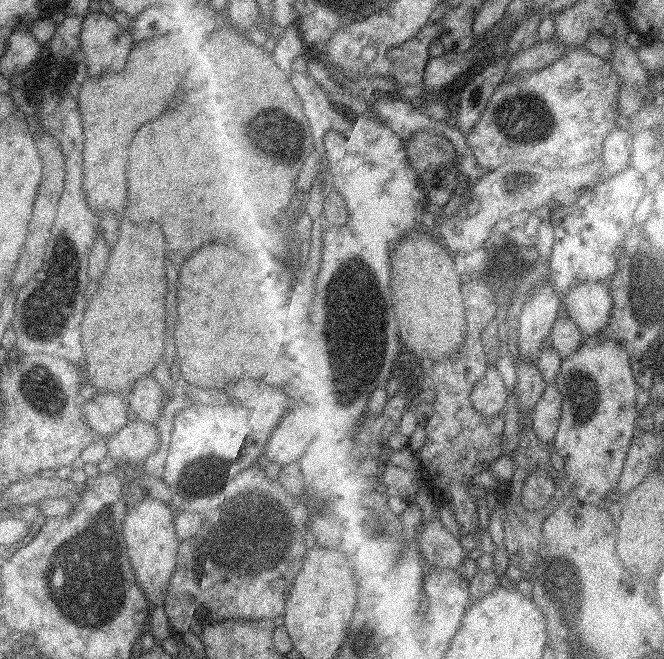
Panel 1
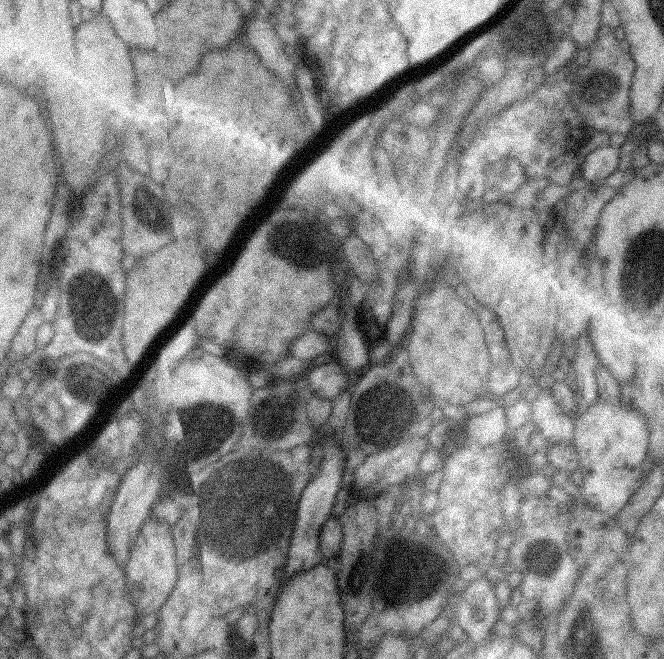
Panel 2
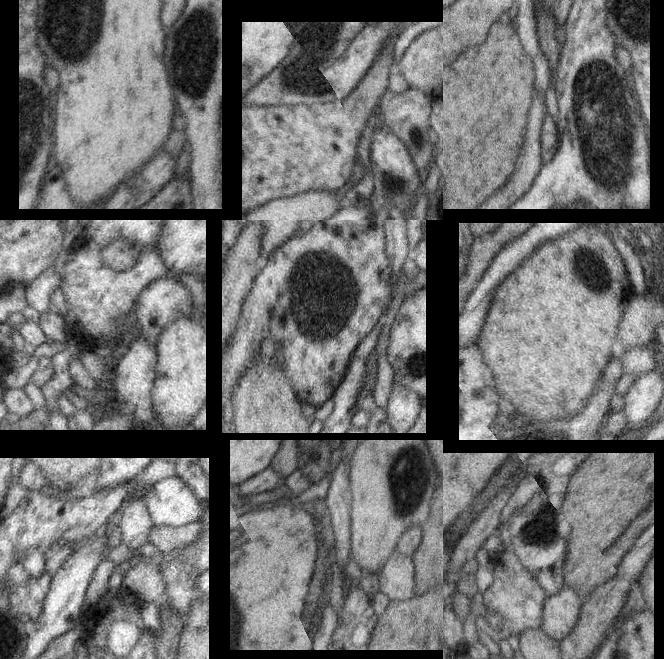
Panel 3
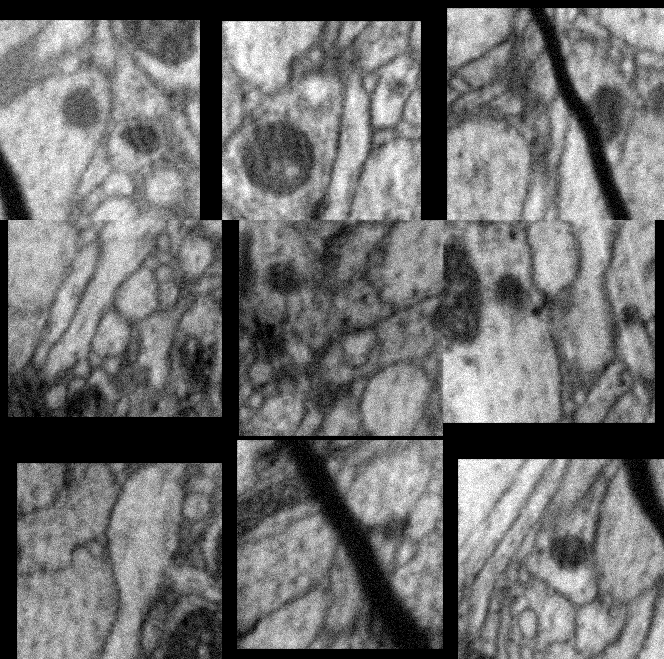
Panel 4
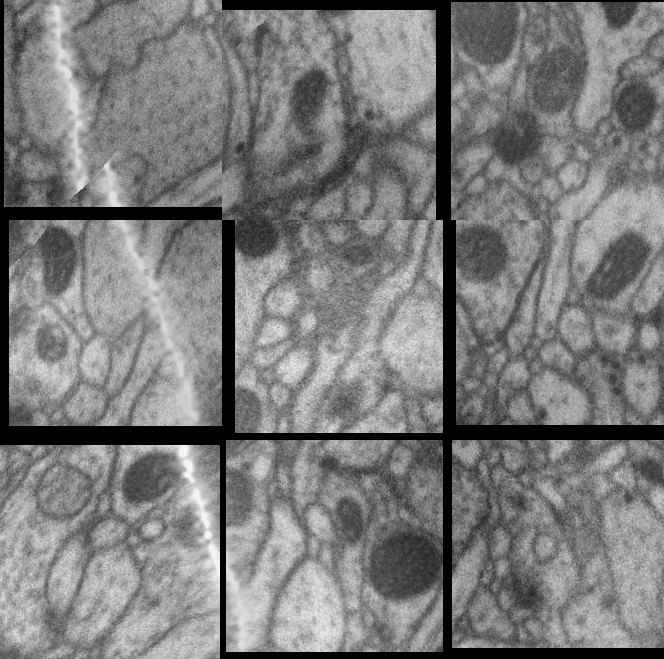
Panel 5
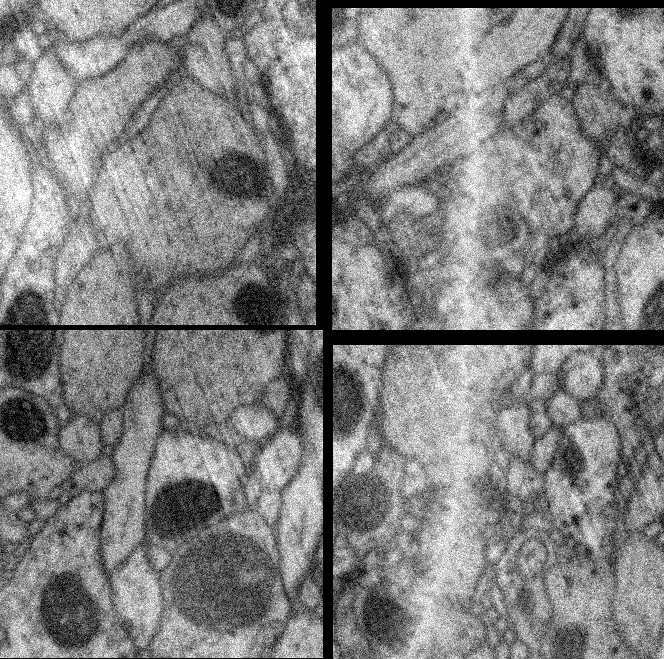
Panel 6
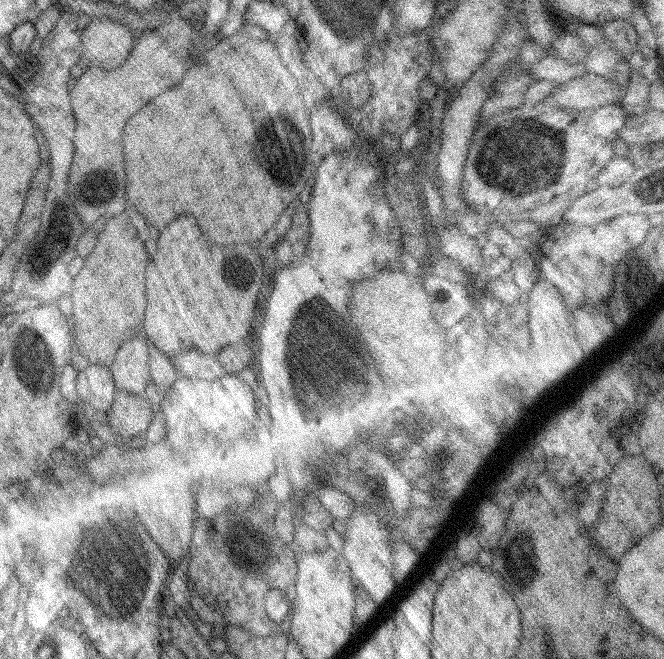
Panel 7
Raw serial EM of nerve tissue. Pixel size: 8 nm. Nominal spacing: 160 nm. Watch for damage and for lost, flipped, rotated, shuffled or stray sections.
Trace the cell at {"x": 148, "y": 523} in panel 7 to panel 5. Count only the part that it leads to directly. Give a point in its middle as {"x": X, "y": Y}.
{"x": 107, "y": 589}

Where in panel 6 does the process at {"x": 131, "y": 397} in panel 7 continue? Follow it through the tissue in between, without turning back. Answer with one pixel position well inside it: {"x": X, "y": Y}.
{"x": 96, "y": 475}

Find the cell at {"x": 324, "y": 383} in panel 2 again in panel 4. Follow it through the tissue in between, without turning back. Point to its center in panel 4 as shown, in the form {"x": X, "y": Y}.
{"x": 112, "y": 219}

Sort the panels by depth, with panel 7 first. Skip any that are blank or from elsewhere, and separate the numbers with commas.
7, 1, 6, 2, 5, 3, 4

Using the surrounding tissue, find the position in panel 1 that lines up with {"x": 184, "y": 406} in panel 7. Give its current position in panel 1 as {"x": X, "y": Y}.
{"x": 208, "y": 431}

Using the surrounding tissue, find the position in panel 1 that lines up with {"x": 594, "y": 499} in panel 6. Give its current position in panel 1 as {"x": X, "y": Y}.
{"x": 604, "y": 447}

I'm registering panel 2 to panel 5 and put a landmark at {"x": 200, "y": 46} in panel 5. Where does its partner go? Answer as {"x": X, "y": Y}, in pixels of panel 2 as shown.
{"x": 267, "y": 70}

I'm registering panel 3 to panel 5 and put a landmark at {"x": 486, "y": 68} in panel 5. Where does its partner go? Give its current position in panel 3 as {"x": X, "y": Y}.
{"x": 188, "y": 106}

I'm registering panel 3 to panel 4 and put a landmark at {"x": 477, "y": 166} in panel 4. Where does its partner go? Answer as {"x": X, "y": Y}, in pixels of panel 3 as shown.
{"x": 271, "y": 549}

